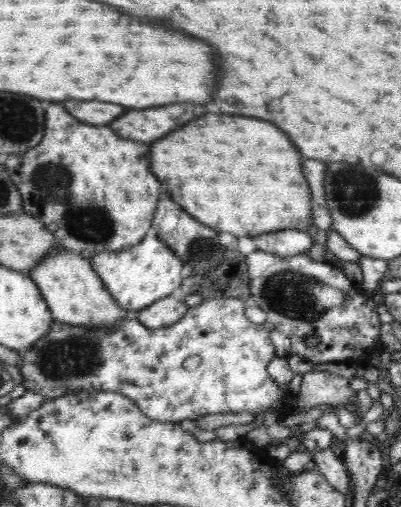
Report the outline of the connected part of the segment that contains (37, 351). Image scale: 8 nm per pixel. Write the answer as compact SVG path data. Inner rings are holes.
M235 297L210 299L189 308L182 319L166 328L152 330L129 313L112 331L72 327L54 321L54 327L30 350L18 350L20 356L21 384L26 391L44 394L48 400L59 399L79 392L119 392L135 401L136 407L150 419L164 422L196 420L216 413L253 413L264 415L268 411L283 414L288 409L289 390L282 387L267 373L267 366L275 356L270 339L271 332L250 322L244 314L244 302Z

